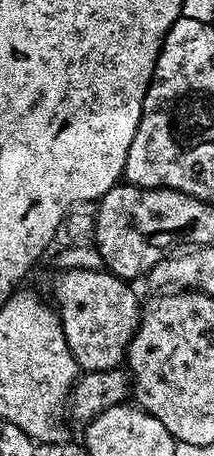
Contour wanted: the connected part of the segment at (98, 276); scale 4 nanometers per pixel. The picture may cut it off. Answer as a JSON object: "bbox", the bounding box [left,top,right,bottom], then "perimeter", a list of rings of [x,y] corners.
{"bbox":[50,268,140,371],"perimeter":[[[73,268],[74,270],[62,270],[54,279],[50,282],[50,290],[54,293],[54,299],[52,299],[53,305],[56,307],[56,313],[60,324],[64,328],[64,340],[68,340],[68,348],[72,352],[72,356],[76,360],[79,371],[91,371],[91,370],[110,370],[116,369],[123,365],[126,357],[126,349],[130,346],[132,336],[136,332],[138,327],[138,319],[140,317],[140,298],[138,302],[138,294],[133,290],[131,283],[125,278],[117,278],[115,274],[111,274],[109,270],[105,268],[99,268],[96,270],[83,270],[81,268]]]}

